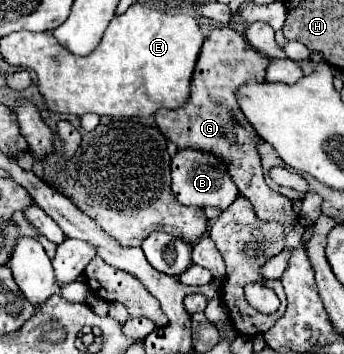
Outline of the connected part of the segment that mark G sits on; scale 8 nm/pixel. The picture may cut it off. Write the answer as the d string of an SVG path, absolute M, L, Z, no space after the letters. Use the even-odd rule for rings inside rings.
M231 26L213 28L205 40L211 40L211 42L205 42L201 48L201 54L193 72L189 102L177 110L157 110L155 112L157 126L167 140L177 144L179 150L195 148L195 150L205 150L205 152L213 152L221 156L229 164L229 172L239 192L247 200L251 200L257 216L261 220L269 220L269 222L275 220L281 224L289 224L297 218L293 210L293 202L265 184L263 172L261 172L261 160L255 148L259 136L253 130L253 126L247 122L247 118L243 116L239 104L235 102L235 90L243 82L265 80L269 56L253 50L247 44L247 40Z

